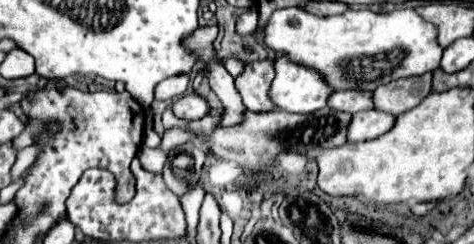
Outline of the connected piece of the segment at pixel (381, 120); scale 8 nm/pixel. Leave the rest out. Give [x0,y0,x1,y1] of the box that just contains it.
[348,109,396,141]

